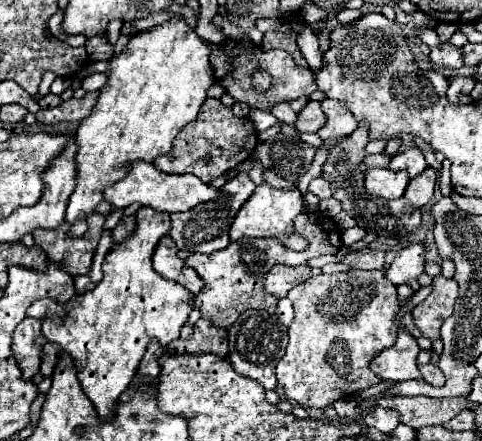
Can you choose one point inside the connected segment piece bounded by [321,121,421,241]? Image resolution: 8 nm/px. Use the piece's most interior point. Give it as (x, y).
(344, 169)

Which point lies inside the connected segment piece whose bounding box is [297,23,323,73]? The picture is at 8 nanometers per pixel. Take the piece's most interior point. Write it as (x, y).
(308, 45)

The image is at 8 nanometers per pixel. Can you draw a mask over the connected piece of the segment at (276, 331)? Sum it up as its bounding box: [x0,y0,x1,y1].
[229,309,289,389]

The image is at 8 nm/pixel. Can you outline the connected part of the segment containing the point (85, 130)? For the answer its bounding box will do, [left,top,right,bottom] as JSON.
[67,17,215,237]

